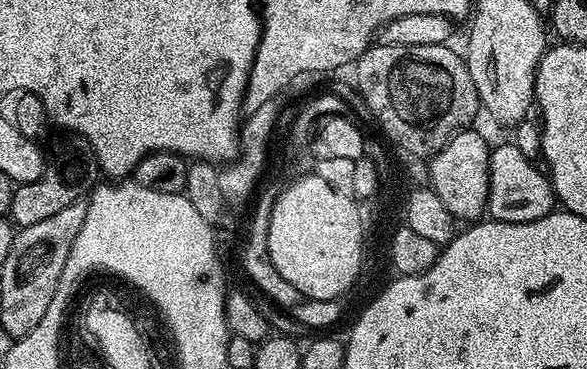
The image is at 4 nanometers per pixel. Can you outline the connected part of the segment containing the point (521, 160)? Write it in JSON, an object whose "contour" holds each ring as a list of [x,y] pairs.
{"contour":[[[495,145],[489,155],[489,204],[492,220],[529,224],[543,218],[555,207],[553,185],[548,176],[533,168],[526,155],[515,145]]]}

